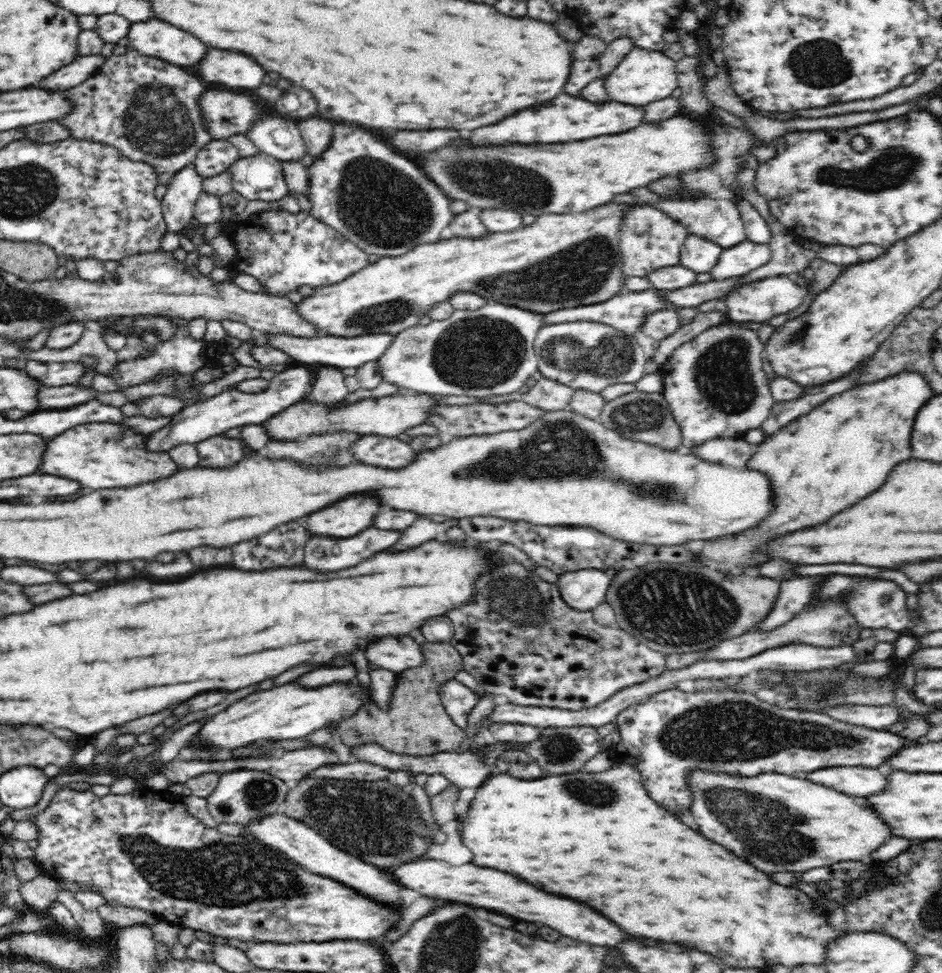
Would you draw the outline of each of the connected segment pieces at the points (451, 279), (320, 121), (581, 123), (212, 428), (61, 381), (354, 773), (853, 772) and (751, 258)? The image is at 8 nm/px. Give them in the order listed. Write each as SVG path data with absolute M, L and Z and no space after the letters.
M612 202L586 212L545 214L537 216L532 224L522 225L511 232L490 233L480 239L454 237L422 244L400 256L380 257L342 282L314 289L314 294L297 304L297 309L303 318L326 335L355 337L384 333L399 335L404 329L415 327L417 320L428 316L427 312L435 304L450 302L457 292L474 293L488 302L538 314L598 304L625 291L626 276L619 247L622 208L626 205Z
M315 116L298 120L297 126L306 143L307 154L316 158L330 148L334 138L334 121Z
M568 94L556 96L550 104L536 106L536 108L526 108L516 112L514 116L504 118L498 124L480 128L470 134L470 144L472 146L504 146L504 144L560 144L560 142L578 142L578 140L588 140L594 136L604 136L604 134L616 134L616 132L626 132L642 124L644 110L641 106L628 106L628 104L618 104L618 102L608 102L608 104L592 104L582 98L572 98Z
M301 365L290 366L277 375L269 381L268 389L264 389L261 393L247 393L232 388L199 403L184 407L171 418L164 428L158 428L152 434L146 435L146 442L144 442L146 449L150 453L168 453L184 443L191 445L209 443L213 437L223 434L230 428L244 427L247 424L260 425L282 412L284 408L288 408L308 396L306 390L308 390L308 386L312 385L312 378L314 378L314 374L310 370Z
M33 360L27 361L25 371L41 387L60 388L74 385L83 376L84 366L79 360L76 363L41 363Z
M351 760L350 763L336 763L336 764L322 764L322 766L318 766L318 768L316 768L316 770L312 771L312 772L309 772L309 774L306 774L306 776L304 776L304 778L300 778L300 780L298 781L301 781L302 779L317 779L317 778L320 778L320 779L336 779L336 780L361 780L361 781L372 781L372 780L382 780L382 778L386 778L388 779L388 776L390 776L392 772L388 771L388 769L382 767L382 766L376 766L374 764L370 764L370 763L366 763L364 761L358 761L358 760Z
M886 764L880 767L847 766L821 768L819 771L809 772L804 778L844 792L848 796L872 796L886 790Z
M746 240L737 246L723 250L719 263L710 271L711 278L724 280L724 278L734 278L734 276L744 276L768 264L771 254L769 245Z

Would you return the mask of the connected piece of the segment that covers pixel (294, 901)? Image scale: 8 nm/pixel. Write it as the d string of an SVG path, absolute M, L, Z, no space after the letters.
M60 788L48 803L47 807L34 816L30 816L26 821L34 823L36 827L37 847L33 850L33 860L40 870L40 874L54 877L58 881L72 881L82 885L84 890L95 892L104 898L104 906L126 908L136 908L148 911L155 918L164 920L177 927L190 927L193 930L204 930L211 935L224 936L234 941L244 941L248 944L275 942L275 943L303 943L303 942L326 942L326 940L372 940L382 936L386 930L394 926L394 922L400 918L398 910L390 910L386 906L380 906L360 894L356 894L352 888L324 878L322 875L307 871L299 864L290 861L284 853L265 845L252 834L241 834L239 836L227 836L221 834L216 828L206 827L200 820L186 811L181 796L175 795L168 788L163 791L152 791L141 789L134 793L125 795L114 795L112 793L100 797L94 795L92 791L76 791L70 788Z

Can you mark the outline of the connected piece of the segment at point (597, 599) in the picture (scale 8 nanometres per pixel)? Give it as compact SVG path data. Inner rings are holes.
M596 569L561 574L556 583L561 598L578 612L593 612L605 602L613 578Z

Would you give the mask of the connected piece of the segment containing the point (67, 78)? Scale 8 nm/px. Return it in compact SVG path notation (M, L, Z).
M102 54L80 55L68 66L63 66L48 76L44 82L40 82L40 88L59 89L67 91L82 84L87 78L95 75L106 62L106 56Z

